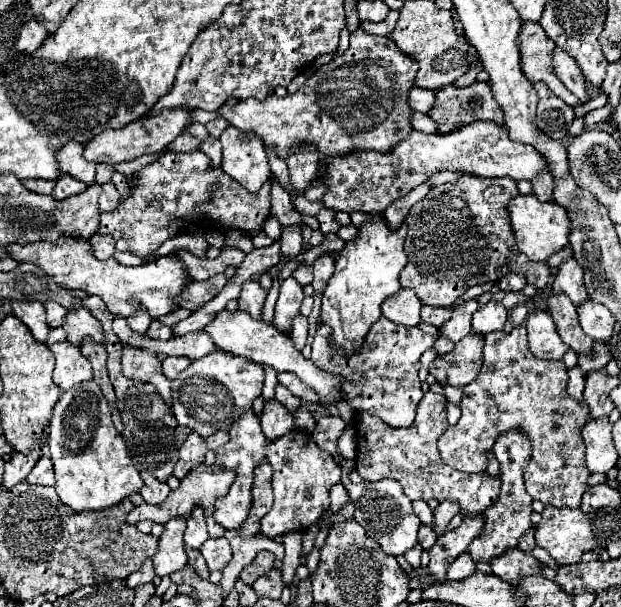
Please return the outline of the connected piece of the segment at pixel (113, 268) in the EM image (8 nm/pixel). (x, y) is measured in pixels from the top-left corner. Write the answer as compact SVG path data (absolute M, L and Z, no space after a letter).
M40 241L34 245L16 247L16 259L18 261L30 261L44 269L50 269L48 273L54 275L58 285L64 285L66 289L82 289L88 295L98 295L112 315L118 317L130 317L140 307L146 307L150 317L160 317L178 307L176 299L182 295L182 291L192 283L184 261L170 253L154 261L144 261L138 267L126 267L120 265L116 259L98 261L92 253L90 241L58 241L58 245L50 245L48 241Z

